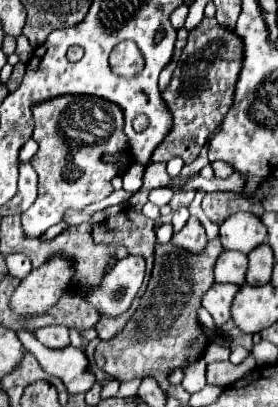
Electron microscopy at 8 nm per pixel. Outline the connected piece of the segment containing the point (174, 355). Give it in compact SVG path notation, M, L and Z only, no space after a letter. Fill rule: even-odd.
M220 238L210 240L200 254L190 254L172 242L156 244L154 270L140 300L140 308L116 338L108 342L102 340L98 344L94 354L96 364L116 380L152 376L164 390L168 390L168 370L192 364L204 356L204 350L208 346L206 336L200 330L196 310L202 302L202 296L214 284L212 268L220 252Z

